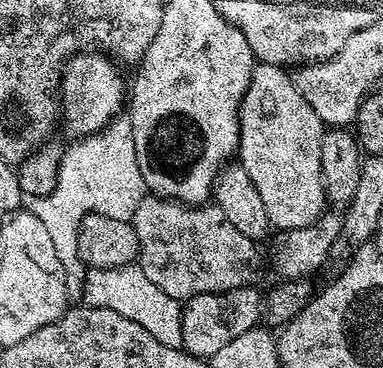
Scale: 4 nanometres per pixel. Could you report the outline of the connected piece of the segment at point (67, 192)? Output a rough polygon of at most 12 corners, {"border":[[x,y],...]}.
{"border":[[121,114],[61,155],[56,185],[31,201],[84,299],[82,218],[131,221],[146,189]]}

